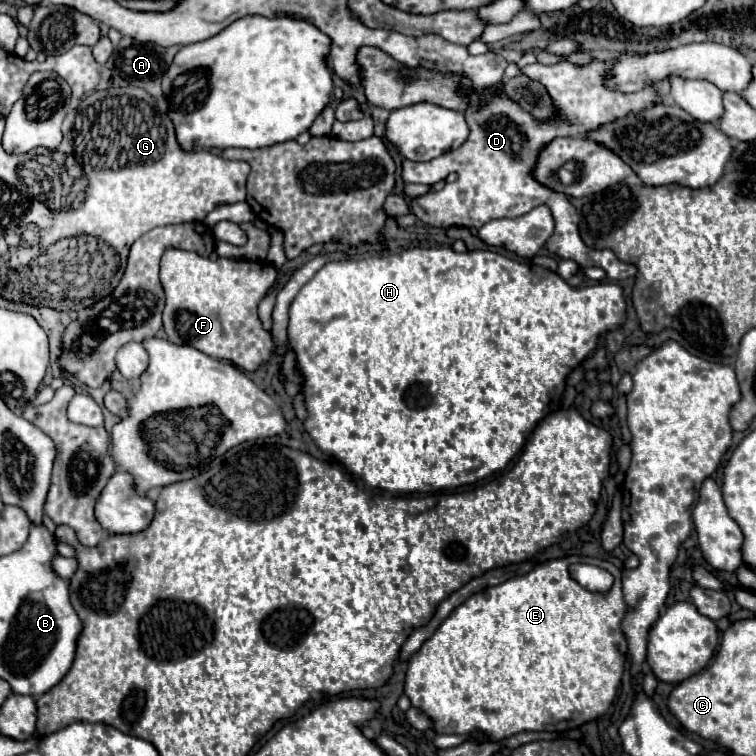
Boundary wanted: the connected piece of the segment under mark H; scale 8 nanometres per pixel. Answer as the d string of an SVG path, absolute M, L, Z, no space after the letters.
M407 248L400 253L378 253L365 257L332 262L322 266L314 278L302 286L290 306L288 338L296 352L298 368L304 376L304 394L308 418L304 428L316 446L344 464L352 474L360 476L366 486L398 494L417 494L450 490L474 484L502 468L522 450L534 426L562 404L566 376L578 368L596 348L604 332L612 332L626 324L626 298L618 284L596 284L586 288L568 286L556 272L542 266L520 264L490 250L454 252L452 248Z

